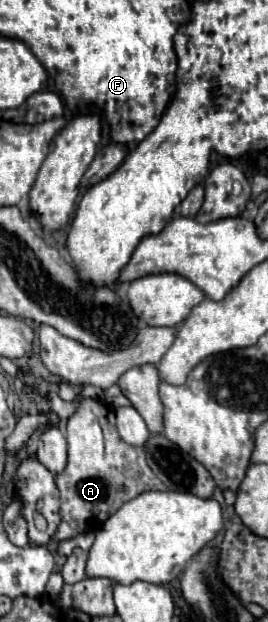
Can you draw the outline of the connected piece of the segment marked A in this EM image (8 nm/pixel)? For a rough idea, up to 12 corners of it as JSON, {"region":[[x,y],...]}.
{"region":[[82,401],[58,475],[58,541],[166,491],[114,409]]}

